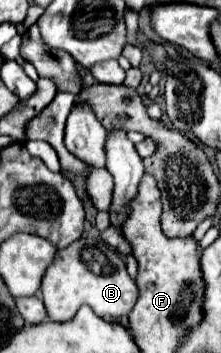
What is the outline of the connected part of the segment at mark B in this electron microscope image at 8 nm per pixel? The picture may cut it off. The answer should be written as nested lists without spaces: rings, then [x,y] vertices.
[[[79,238],[59,250],[41,282],[41,296],[47,316],[55,322],[65,322],[75,316],[77,308],[87,304],[101,318],[119,318],[131,312],[137,302],[137,286],[127,274],[121,254],[103,240]]]

